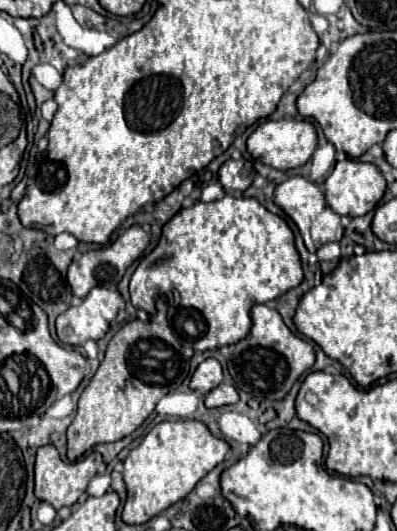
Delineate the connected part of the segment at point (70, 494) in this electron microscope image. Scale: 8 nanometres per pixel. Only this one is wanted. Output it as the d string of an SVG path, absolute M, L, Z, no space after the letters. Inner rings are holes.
M42 446L36 452L36 498L52 504L56 510L60 510L62 506L74 506L78 498L86 492L86 486L92 476L98 474L98 460L98 452L92 452L78 462L64 462L54 446Z

